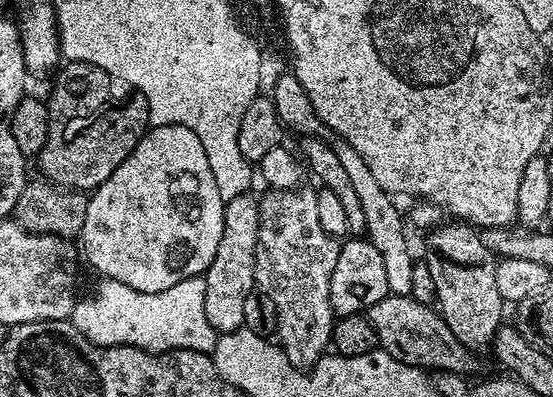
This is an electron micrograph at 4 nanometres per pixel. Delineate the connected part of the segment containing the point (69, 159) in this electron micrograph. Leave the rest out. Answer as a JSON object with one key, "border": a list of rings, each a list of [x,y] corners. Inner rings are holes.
{"border":[[[68,61],[55,77],[52,94],[46,97],[48,134],[38,155],[40,169],[44,172],[41,173],[43,180],[59,185],[62,189],[97,189],[99,185],[106,183],[106,179],[110,179],[110,175],[114,175],[114,171],[118,171],[120,164],[130,156],[134,147],[138,147],[138,143],[148,132],[150,122],[146,95],[139,93],[130,83],[110,75],[110,71],[102,71],[102,67],[94,67],[81,61]]]}

